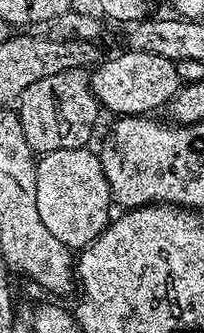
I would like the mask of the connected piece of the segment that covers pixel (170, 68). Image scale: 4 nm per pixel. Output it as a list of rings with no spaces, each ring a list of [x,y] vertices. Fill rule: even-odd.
[[[134,49],[125,51],[114,61],[104,61],[88,74],[89,88],[97,97],[98,106],[102,110],[110,109],[113,115],[139,117],[152,114],[157,111],[153,109],[162,110],[176,93],[181,92],[183,82],[177,74],[177,62],[163,59],[163,55]]]

